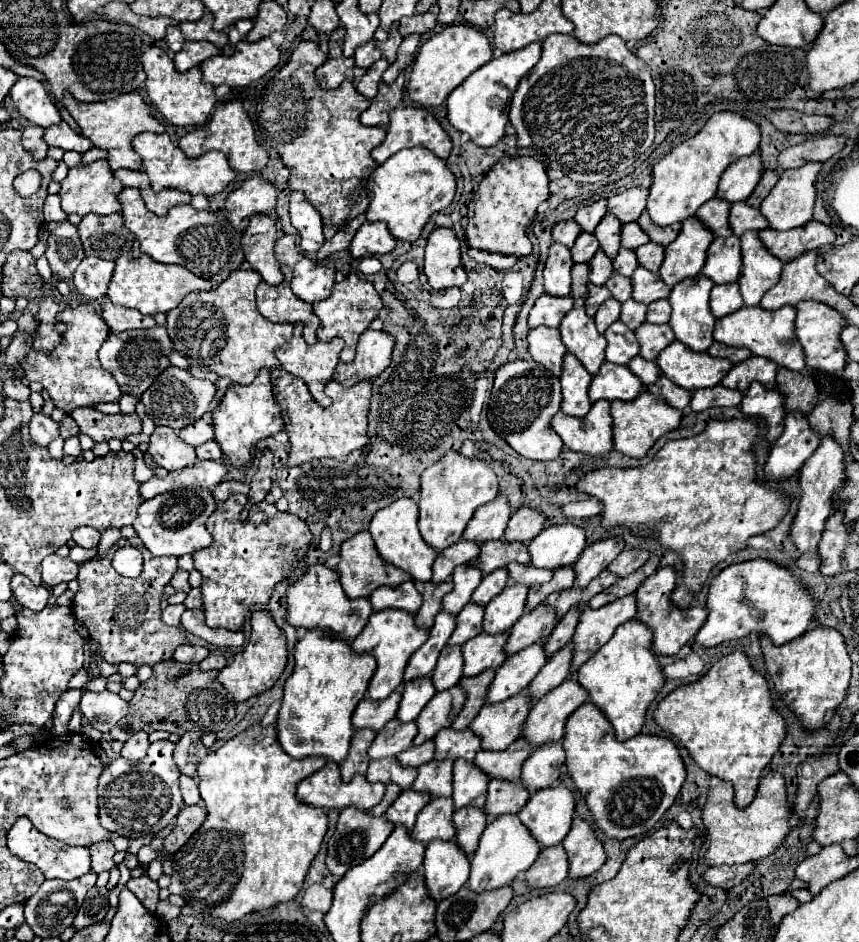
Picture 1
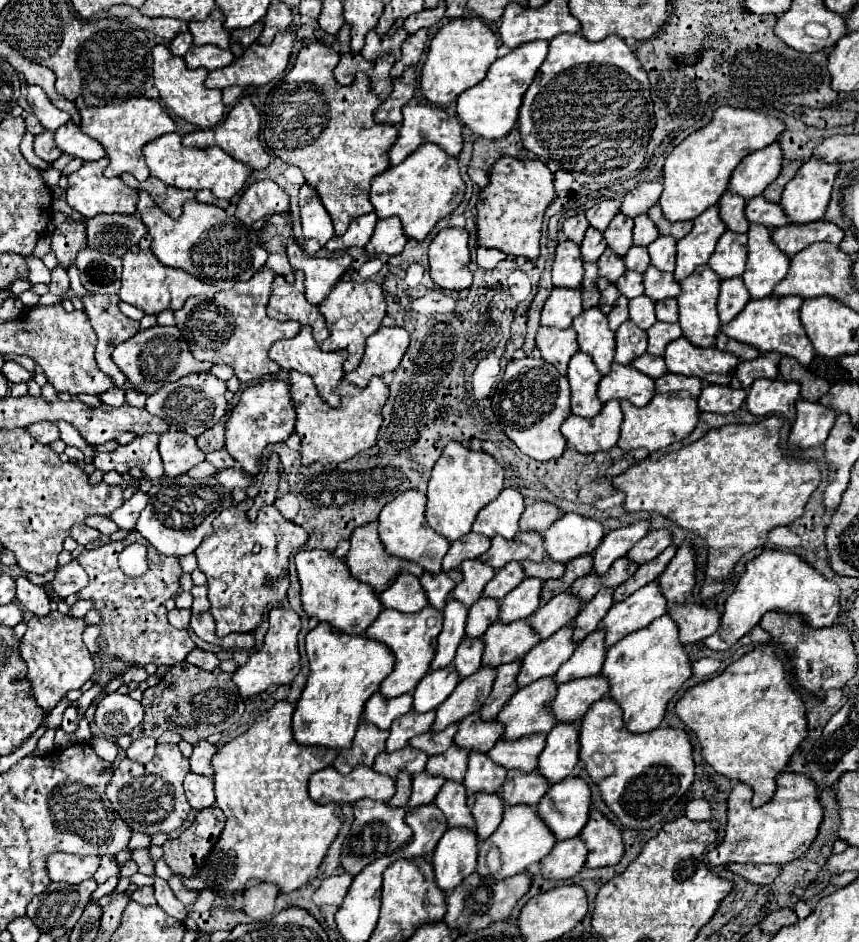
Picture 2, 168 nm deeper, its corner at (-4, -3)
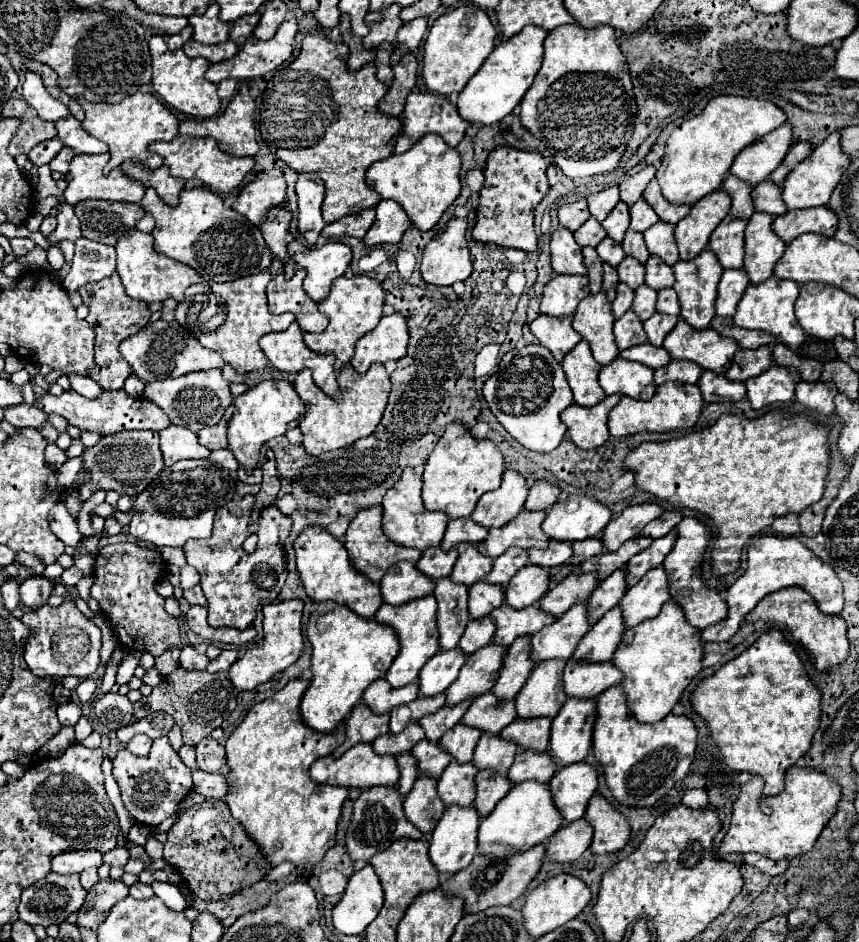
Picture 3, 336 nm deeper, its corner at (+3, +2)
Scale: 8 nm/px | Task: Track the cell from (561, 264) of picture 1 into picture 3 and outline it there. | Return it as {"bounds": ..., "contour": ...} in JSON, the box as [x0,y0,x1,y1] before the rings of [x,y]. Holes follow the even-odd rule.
{"bounds":[551,227,585,275],"contour":[[[559,227],[551,237],[551,255],[553,255],[553,271],[567,275],[585,275],[583,251],[577,245],[573,233],[565,227]]]}

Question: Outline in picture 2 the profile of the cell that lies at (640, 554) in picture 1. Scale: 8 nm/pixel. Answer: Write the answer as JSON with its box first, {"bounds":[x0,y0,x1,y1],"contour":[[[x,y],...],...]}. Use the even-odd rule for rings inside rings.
{"bounds":[626,530,670,566],"contour":[[[650,530],[650,534],[646,534],[640,542],[636,542],[626,558],[638,566],[654,560],[664,548],[670,546],[670,532],[668,530]]]}

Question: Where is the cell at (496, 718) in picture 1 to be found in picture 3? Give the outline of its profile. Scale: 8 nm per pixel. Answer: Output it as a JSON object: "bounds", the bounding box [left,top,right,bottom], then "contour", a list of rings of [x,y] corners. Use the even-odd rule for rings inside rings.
{"bounds":[515,661,567,719],"contour":[[[541,661],[533,669],[529,681],[517,695],[515,707],[519,719],[533,717],[555,717],[563,703],[567,701],[565,689],[561,685],[565,661]]]}

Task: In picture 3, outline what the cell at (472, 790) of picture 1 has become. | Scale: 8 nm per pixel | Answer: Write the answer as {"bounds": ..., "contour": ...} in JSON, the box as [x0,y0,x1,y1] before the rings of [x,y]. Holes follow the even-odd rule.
{"bounds":[473,733,519,773],"contour":[[[483,733],[475,747],[473,765],[477,769],[507,773],[509,765],[513,763],[513,757],[517,755],[517,749],[519,745],[513,745],[513,741],[505,741],[501,735],[489,737],[489,733]]]}

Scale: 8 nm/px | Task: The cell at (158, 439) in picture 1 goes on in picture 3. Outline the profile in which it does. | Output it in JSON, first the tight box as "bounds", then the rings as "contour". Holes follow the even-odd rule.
{"bounds":[161,425,211,467],"contour":[[[169,425],[161,431],[161,451],[167,467],[171,467],[179,459],[203,459],[211,453],[209,449],[199,445],[195,431],[179,425]]]}

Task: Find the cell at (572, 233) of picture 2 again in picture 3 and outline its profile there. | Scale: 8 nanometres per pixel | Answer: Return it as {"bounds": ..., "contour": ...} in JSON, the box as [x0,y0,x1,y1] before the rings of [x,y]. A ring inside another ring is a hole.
{"bounds":[559,199,591,231],"contour":[[[579,199],[579,201],[571,203],[571,205],[559,207],[559,225],[561,227],[577,231],[589,217],[591,217],[591,213],[587,209],[587,201],[585,199]]]}

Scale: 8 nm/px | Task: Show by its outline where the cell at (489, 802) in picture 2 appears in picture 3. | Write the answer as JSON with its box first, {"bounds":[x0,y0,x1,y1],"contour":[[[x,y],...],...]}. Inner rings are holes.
{"bounds":[475,771,511,817],"contour":[[[479,771],[475,807],[481,813],[481,817],[487,817],[495,809],[495,805],[509,793],[509,789],[511,789],[511,785],[505,775]]]}

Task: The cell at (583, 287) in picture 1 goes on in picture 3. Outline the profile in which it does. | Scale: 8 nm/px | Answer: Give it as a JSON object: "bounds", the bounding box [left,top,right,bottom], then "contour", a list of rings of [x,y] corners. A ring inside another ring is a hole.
{"bounds":[583,247,603,293],"contour":[[[585,247],[583,255],[585,255],[591,293],[597,293],[597,291],[601,291],[601,283],[603,283],[603,261],[601,261],[601,257],[597,257],[597,251],[593,247]]]}

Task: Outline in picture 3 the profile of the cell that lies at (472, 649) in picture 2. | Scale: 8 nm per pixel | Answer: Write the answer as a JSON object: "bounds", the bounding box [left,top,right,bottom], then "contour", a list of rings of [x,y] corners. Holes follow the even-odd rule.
{"bounds":[459,617,495,655],"contour":[[[481,617],[479,621],[469,621],[467,623],[467,629],[459,641],[459,647],[471,655],[475,653],[477,649],[481,649],[483,645],[491,643],[493,639],[493,633],[495,633],[495,625],[493,625],[493,619],[491,617]]]}

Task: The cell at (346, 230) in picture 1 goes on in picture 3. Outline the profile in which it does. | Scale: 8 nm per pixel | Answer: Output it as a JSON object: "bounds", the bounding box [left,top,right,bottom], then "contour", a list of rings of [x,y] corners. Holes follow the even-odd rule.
{"bounds":[321,209,375,239],"contour":[[[365,209],[357,215],[347,215],[343,219],[339,219],[337,223],[329,223],[325,225],[325,229],[321,231],[321,235],[325,239],[339,239],[343,235],[351,235],[351,237],[365,237],[365,233],[369,231],[369,227],[375,221],[375,209]]]}

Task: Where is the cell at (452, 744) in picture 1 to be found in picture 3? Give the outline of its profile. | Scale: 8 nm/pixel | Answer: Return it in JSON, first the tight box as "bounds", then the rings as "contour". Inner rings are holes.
{"bounds":[461,691,517,735],"contour":[[[489,691],[481,697],[475,697],[467,713],[463,715],[461,723],[469,727],[477,727],[487,733],[499,735],[511,721],[515,721],[517,711],[513,705],[513,699],[509,701],[497,701],[497,697]]]}

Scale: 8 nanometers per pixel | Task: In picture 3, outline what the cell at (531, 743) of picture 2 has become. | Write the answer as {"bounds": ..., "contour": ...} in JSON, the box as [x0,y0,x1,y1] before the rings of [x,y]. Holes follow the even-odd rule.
{"bounds":[501,717,551,751],"contour":[[[537,717],[533,721],[513,721],[501,731],[503,739],[515,741],[517,745],[533,751],[547,751],[549,747],[549,729],[551,729],[551,719],[549,717]]]}

